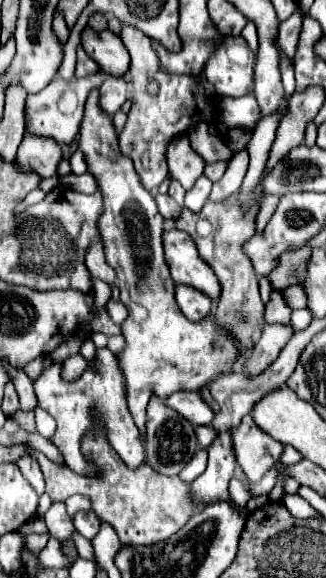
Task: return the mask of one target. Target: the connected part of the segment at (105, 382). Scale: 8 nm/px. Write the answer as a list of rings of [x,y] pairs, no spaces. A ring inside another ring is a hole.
[[[96,349],[96,357],[92,366],[88,367],[76,381],[64,381],[61,377],[62,363],[52,363],[44,370],[41,376],[33,382],[38,407],[50,413],[58,429],[52,437],[52,443],[62,451],[66,465],[80,475],[94,477],[98,471],[86,459],[80,445],[88,433],[106,431],[106,441],[110,447],[120,455],[128,469],[136,469],[144,463],[144,443],[132,415],[128,413],[126,399],[124,399],[124,377],[116,369],[116,357],[108,349]],[[92,367],[92,368],[91,368]]]

